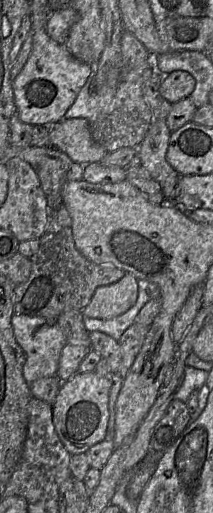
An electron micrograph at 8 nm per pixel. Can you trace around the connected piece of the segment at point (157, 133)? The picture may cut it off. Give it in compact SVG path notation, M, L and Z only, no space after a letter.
M152 119L138 147L139 163L160 184L163 195L169 202L173 202L175 188L181 176L166 159L171 132L166 119Z

